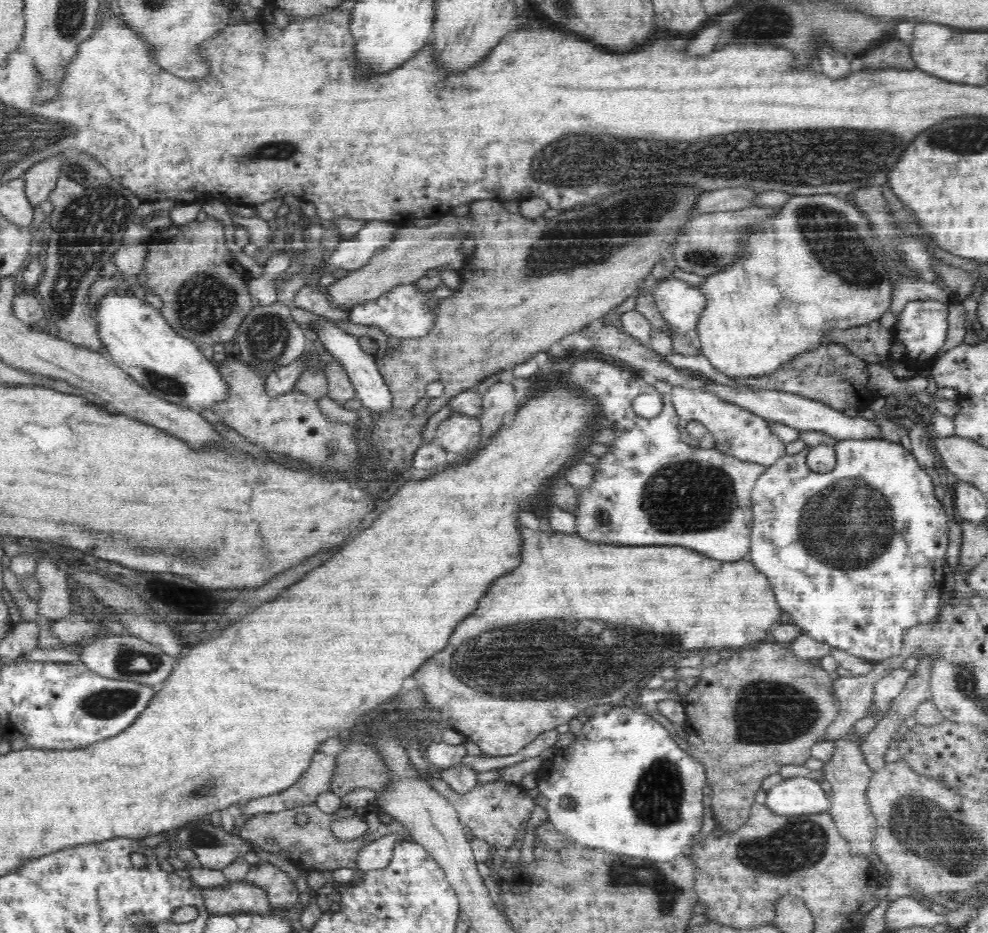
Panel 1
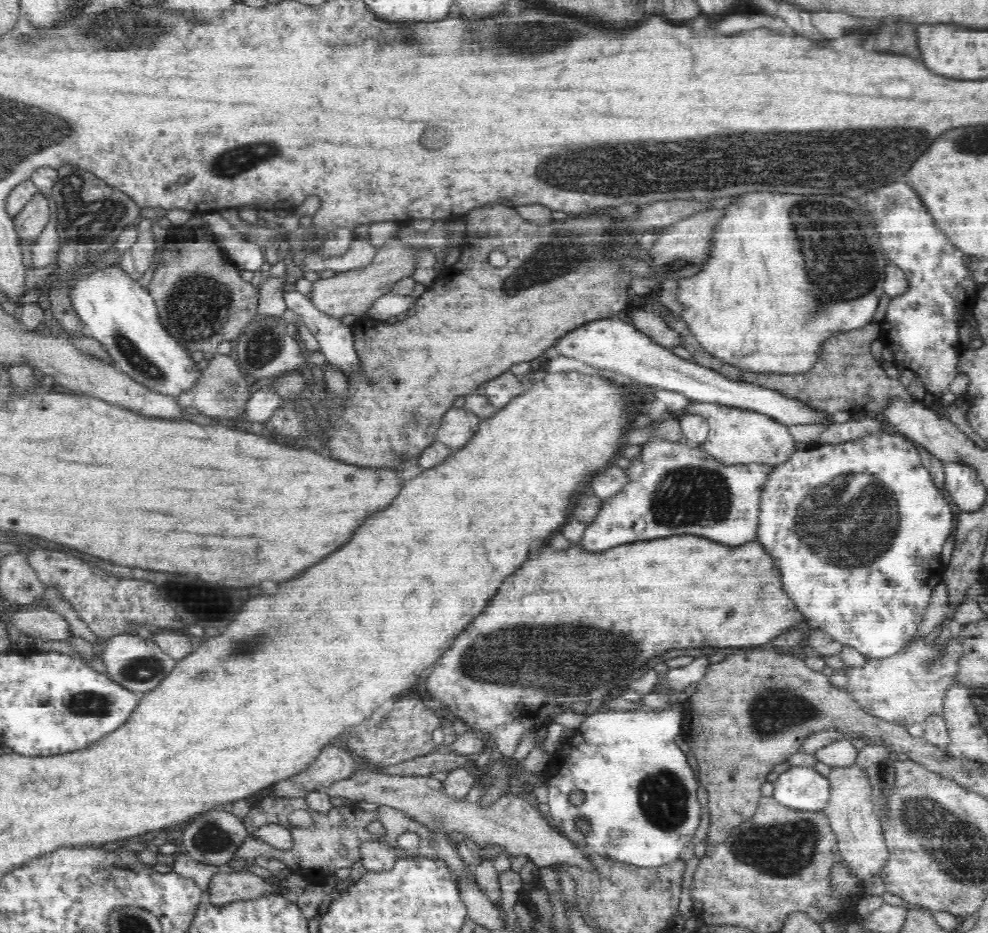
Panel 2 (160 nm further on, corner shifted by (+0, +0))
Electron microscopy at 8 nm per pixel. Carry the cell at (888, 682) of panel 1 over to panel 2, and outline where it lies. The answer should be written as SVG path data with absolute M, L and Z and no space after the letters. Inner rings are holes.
M955 629L952 638L948 641L943 649L938 648L935 641L928 642L926 636L910 642L905 645L905 649L899 650L896 655L886 657L885 659L870 659L859 667L848 667L844 665L840 671L848 676L848 684L845 690L852 696L855 702L858 702L860 708L865 710L872 716L881 718L888 722L910 727L915 722L923 723L930 714L939 714L943 716L942 702L944 700L944 692L948 686L958 684L955 680L955 672L957 671L957 661L963 646L957 640L957 634L960 632Z

